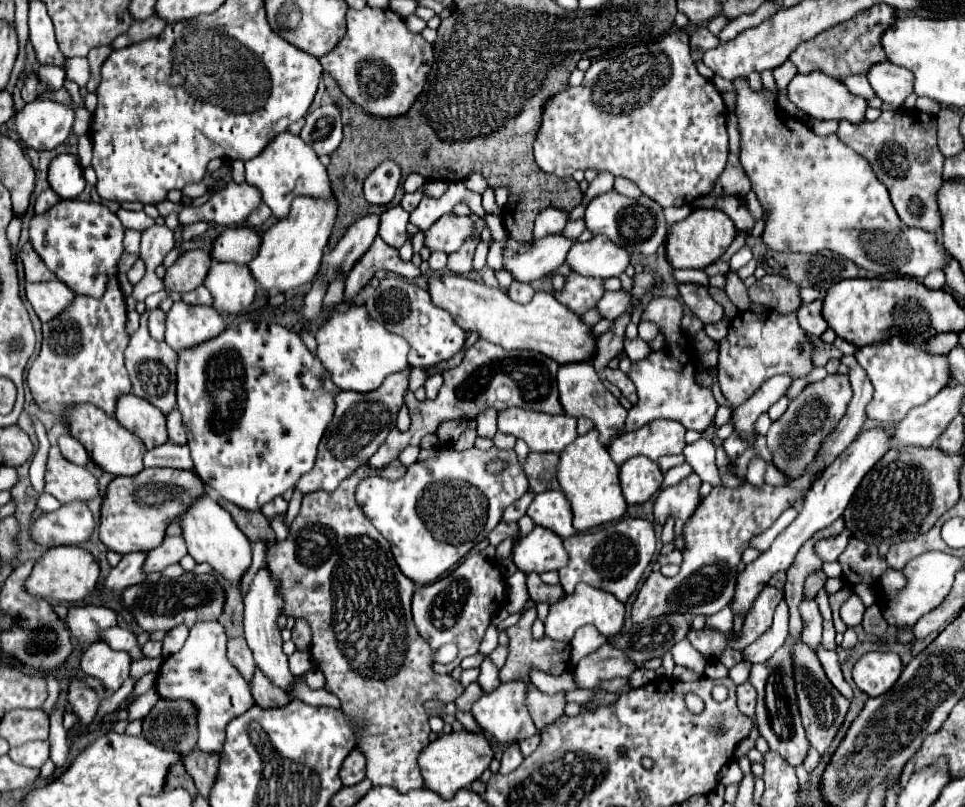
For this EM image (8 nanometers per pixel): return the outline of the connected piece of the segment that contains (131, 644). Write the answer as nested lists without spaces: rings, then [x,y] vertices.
[[[114,625],[114,627],[110,627],[110,629],[104,629],[102,633],[104,633],[104,641],[110,643],[110,647],[114,645],[116,649],[124,649],[124,651],[128,651],[128,653],[132,655],[132,661],[140,661],[140,659],[144,659],[144,653],[142,653],[142,649],[138,647],[136,635],[132,635],[130,631],[126,631],[126,629]]]

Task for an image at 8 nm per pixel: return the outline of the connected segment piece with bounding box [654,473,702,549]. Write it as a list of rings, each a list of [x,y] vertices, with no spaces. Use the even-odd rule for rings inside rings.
[[[696,473],[688,475],[686,479],[682,479],[680,483],[660,491],[656,505],[654,505],[654,517],[658,523],[664,523],[668,515],[674,515],[676,525],[674,525],[674,543],[676,549],[682,549],[682,527],[686,523],[686,519],[690,519],[690,515],[694,513],[694,507],[698,507],[700,503],[700,489],[702,481]]]

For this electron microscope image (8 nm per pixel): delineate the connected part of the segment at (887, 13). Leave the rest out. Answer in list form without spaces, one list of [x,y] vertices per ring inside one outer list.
[[[874,5],[870,9],[864,9],[856,13],[852,19],[838,23],[828,31],[818,33],[810,41],[800,43],[796,51],[790,55],[790,61],[798,67],[800,73],[810,73],[814,69],[820,69],[834,79],[844,79],[846,75],[854,75],[854,73],[864,75],[870,69],[870,65],[886,61],[886,53],[882,51],[880,37],[882,37],[882,31],[886,31],[886,27],[894,23],[894,19],[896,15],[890,5]]]

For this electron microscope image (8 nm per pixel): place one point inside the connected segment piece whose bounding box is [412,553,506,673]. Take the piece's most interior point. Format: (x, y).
(457, 609)

